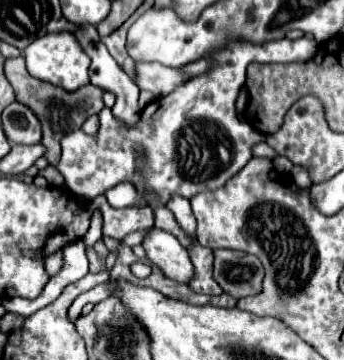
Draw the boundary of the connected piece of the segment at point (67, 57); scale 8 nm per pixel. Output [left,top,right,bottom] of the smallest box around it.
[25,31,89,91]

